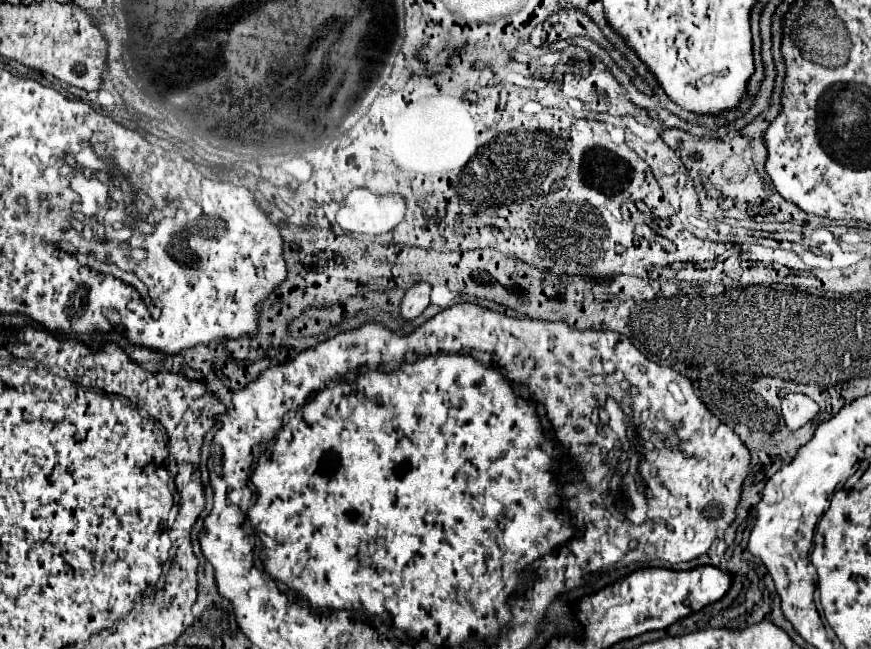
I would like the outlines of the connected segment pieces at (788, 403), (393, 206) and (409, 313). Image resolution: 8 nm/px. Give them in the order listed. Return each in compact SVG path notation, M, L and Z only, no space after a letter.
M787 394L781 402L781 416L787 430L799 430L819 414L817 404L803 394Z
M365 188L353 190L335 220L349 234L385 234L405 216L405 200L401 196L377 196Z
M419 282L405 292L399 304L399 318L403 324L409 324L411 320L415 320L429 306L429 294L431 294L431 286L425 282Z

